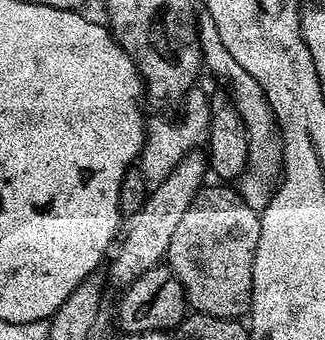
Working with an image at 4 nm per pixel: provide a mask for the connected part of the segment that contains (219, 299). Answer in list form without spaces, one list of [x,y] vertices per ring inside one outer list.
[[[203,186],[198,195],[188,205],[188,213],[176,225],[172,241],[166,250],[168,264],[186,294],[186,302],[199,315],[218,315],[222,319],[241,320],[249,312],[252,301],[252,265],[256,261],[256,249],[260,245],[262,217],[242,200],[237,190],[229,191],[229,186]]]

